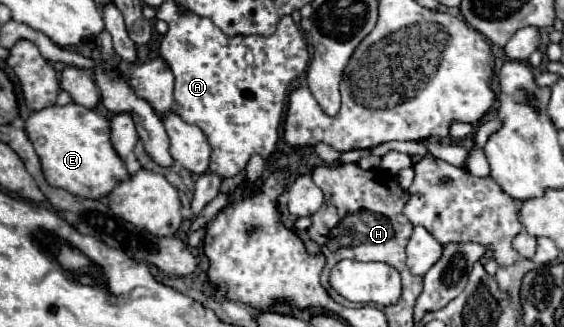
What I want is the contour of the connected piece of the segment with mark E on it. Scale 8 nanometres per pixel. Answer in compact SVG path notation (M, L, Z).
M54 104L32 112L24 128L40 158L46 182L54 188L68 190L80 198L100 198L128 178L124 162L110 144L108 120L96 114L96 110L88 110L80 104Z

